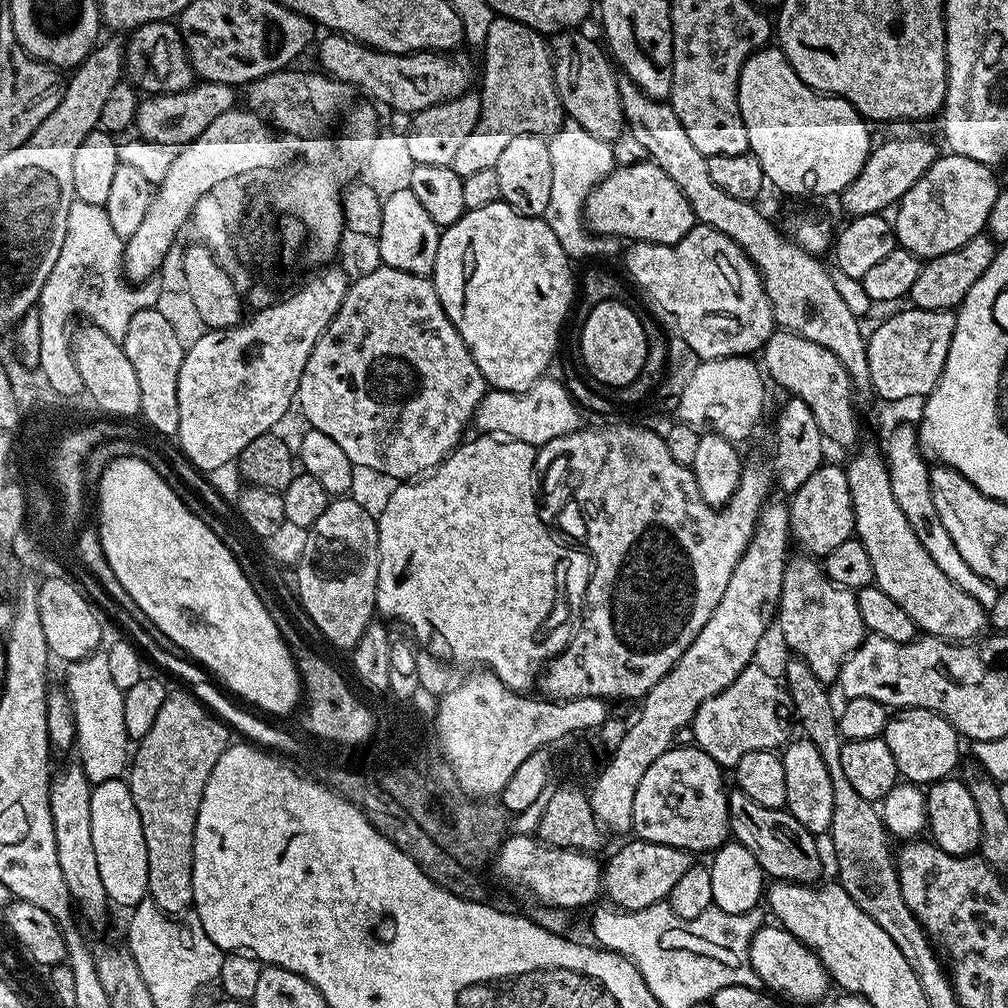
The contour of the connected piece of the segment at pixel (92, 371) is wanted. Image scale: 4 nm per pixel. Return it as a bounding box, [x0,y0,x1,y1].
[71,324,140,418]

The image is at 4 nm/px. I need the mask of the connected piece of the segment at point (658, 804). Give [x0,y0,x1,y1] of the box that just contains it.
[634,746,729,853]

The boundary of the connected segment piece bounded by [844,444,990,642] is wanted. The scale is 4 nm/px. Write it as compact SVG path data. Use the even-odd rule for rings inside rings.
M872 444L859 448L849 458L844 473L850 482L856 527L854 536L862 542L862 546L866 546L866 554L874 568L875 587L901 606L921 633L953 642L975 641L985 631L983 628L989 627L989 613L978 606L966 590L954 586L954 582L938 570L934 558L926 554L926 546L922 546L914 526L910 526L906 514L902 514L898 498L894 498L885 453L881 449L879 452Z

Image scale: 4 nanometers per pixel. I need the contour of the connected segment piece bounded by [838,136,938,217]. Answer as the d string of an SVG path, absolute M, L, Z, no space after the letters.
M900 136L897 140L886 141L885 144L877 143L866 158L858 178L854 178L854 182L839 193L838 201L848 211L849 217L883 213L900 203L906 190L910 190L910 186L914 186L914 182L918 182L918 178L922 178L926 170L930 170L937 155L935 142L923 140L920 136Z

